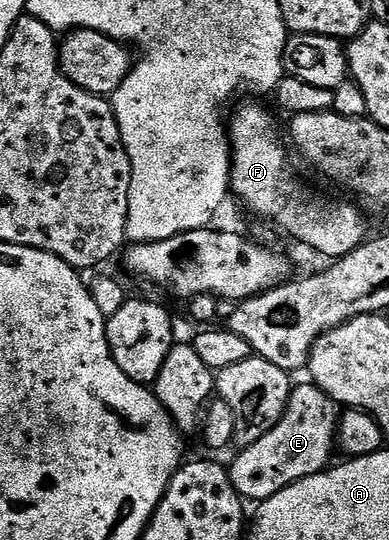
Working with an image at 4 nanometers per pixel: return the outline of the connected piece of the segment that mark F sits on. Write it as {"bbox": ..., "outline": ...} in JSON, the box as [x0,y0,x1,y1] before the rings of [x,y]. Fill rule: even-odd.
{"bbox":[230,105,366,259],"outline":[[[244,105],[236,114],[231,114],[230,117],[230,136],[232,138],[232,187],[231,192],[236,193],[244,200],[244,205],[252,213],[257,213],[260,217],[265,217],[268,221],[273,221],[280,229],[285,229],[290,236],[296,241],[301,241],[304,245],[309,245],[316,253],[321,253],[324,257],[332,257],[328,259],[339,259],[347,255],[347,253],[353,253],[359,245],[363,245],[366,240],[366,234],[364,234],[364,217],[355,209],[352,205],[331,205],[324,197],[319,197],[316,193],[311,193],[310,190],[304,189],[304,185],[295,177],[294,174],[288,170],[288,153],[284,150],[284,145],[280,142],[280,133],[276,130],[276,121],[272,118],[272,113],[264,105]]]}

